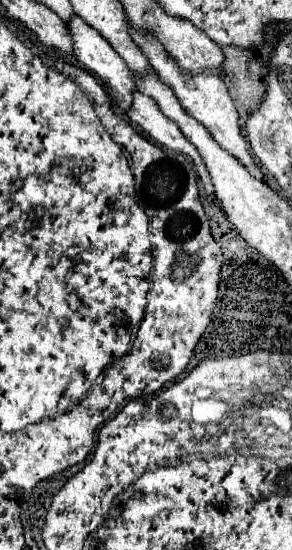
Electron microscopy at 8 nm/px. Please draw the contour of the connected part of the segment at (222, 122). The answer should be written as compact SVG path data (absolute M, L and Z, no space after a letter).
M130 28L130 32L132 32L136 44L142 48L142 52L148 56L148 60L150 60L152 68L156 70L156 74L160 76L160 80L172 88L172 92L178 98L184 112L194 116L212 134L212 138L220 144L220 148L224 148L226 152L232 152L232 156L236 156L236 160L240 160L240 164L244 164L248 168L248 172L252 172L252 176L262 180L264 174L248 152L246 140L240 132L240 116L236 112L232 98L226 92L224 82L218 76L208 74L208 72L198 74L198 76L182 76L182 72L176 68L176 64L172 64L172 60L168 60L168 54L164 54L164 48L160 48L160 44L156 44L156 40L152 40L152 36L142 36L142 32L134 32L134 28Z

